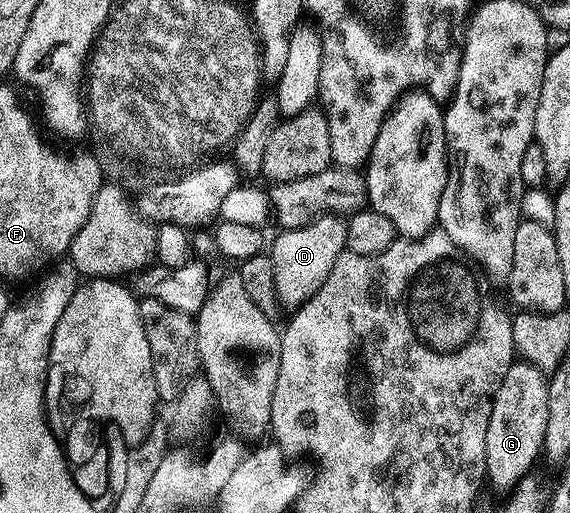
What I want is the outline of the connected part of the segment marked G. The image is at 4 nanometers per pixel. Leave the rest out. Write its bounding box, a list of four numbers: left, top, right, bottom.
[485,362,549,490]

